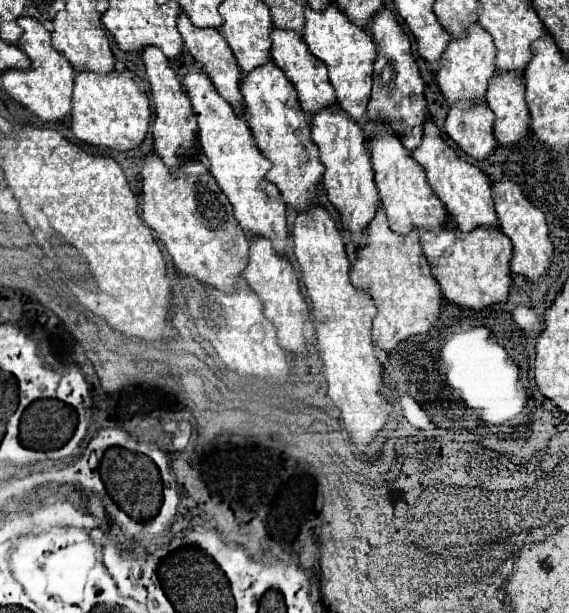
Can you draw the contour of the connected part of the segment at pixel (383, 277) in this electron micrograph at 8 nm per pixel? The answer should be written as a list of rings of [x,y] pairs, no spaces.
[[[378,207],[376,217],[368,225],[366,237],[370,243],[358,249],[356,263],[350,269],[350,279],[356,289],[364,289],[370,293],[378,309],[372,329],[374,343],[382,351],[392,353],[400,341],[406,341],[414,335],[422,335],[436,325],[444,297],[438,281],[430,273],[428,261],[420,247],[418,233],[400,237],[388,227],[384,209]]]

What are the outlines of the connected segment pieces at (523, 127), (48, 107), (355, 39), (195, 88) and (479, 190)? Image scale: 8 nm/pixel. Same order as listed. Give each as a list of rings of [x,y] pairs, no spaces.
[[[514,73],[496,75],[486,93],[486,105],[494,113],[494,137],[500,147],[514,147],[530,127],[530,111],[524,99],[524,81]]]
[[[20,17],[18,25],[24,29],[24,35],[20,39],[20,47],[30,57],[30,69],[28,71],[16,71],[8,69],[2,73],[2,85],[6,93],[24,109],[28,109],[32,115],[36,115],[44,123],[58,123],[70,117],[72,109],[72,89],[74,89],[74,67],[70,61],[56,53],[50,45],[50,31],[38,23],[32,17]]]
[[[330,5],[324,11],[314,11],[306,7],[304,15],[306,15],[304,41],[310,53],[328,67],[330,83],[336,91],[340,107],[354,121],[360,123],[360,119],[366,115],[366,105],[368,105],[370,89],[372,89],[372,65],[376,61],[376,47],[370,33],[350,23],[348,17],[336,5]]]
[[[192,67],[184,75],[182,85],[192,101],[194,115],[198,119],[200,147],[210,163],[210,173],[214,175],[220,191],[228,197],[236,221],[246,233],[270,239],[274,251],[286,257],[286,239],[288,239],[286,205],[278,189],[264,179],[272,163],[254,145],[254,139],[246,121],[240,115],[236,115],[232,105],[218,95],[218,91],[214,89],[214,85],[210,83],[208,75],[202,69]]]
[[[428,119],[424,125],[424,139],[422,145],[414,151],[414,161],[426,171],[426,181],[430,187],[434,187],[434,193],[438,199],[444,203],[446,211],[452,217],[452,223],[456,229],[468,233],[478,227],[486,229],[496,229],[498,227],[498,217],[494,211],[494,201],[490,193],[490,181],[488,177],[468,161],[460,159],[440,137],[438,127]]]

